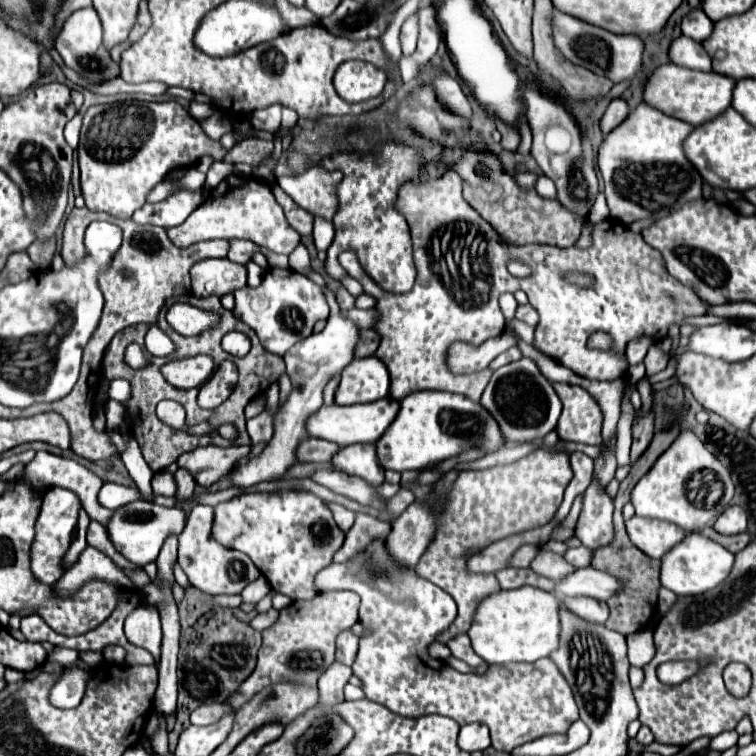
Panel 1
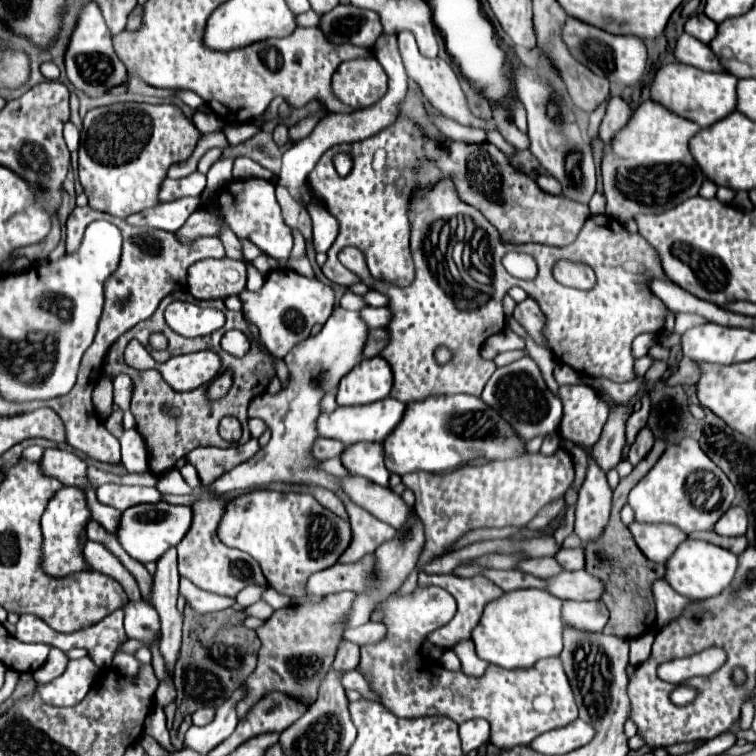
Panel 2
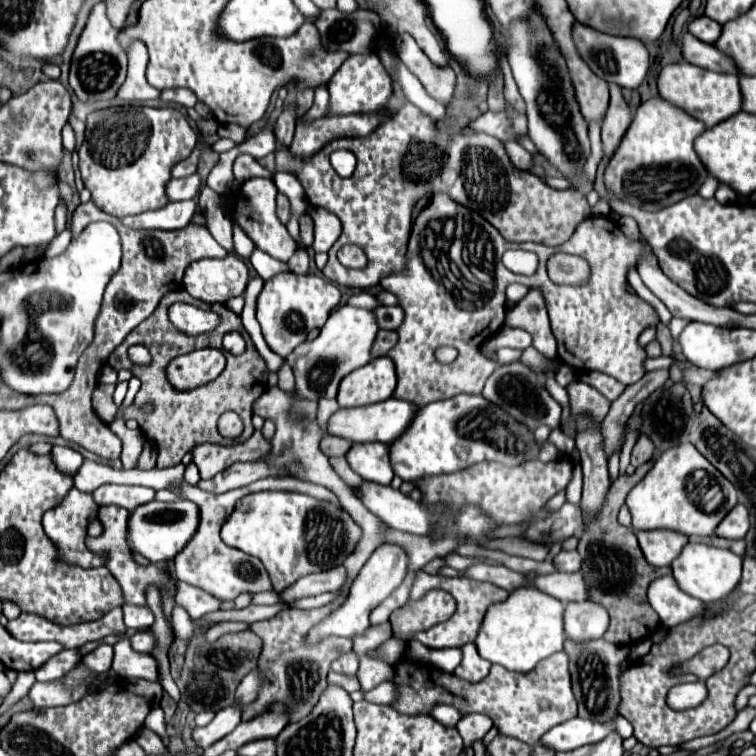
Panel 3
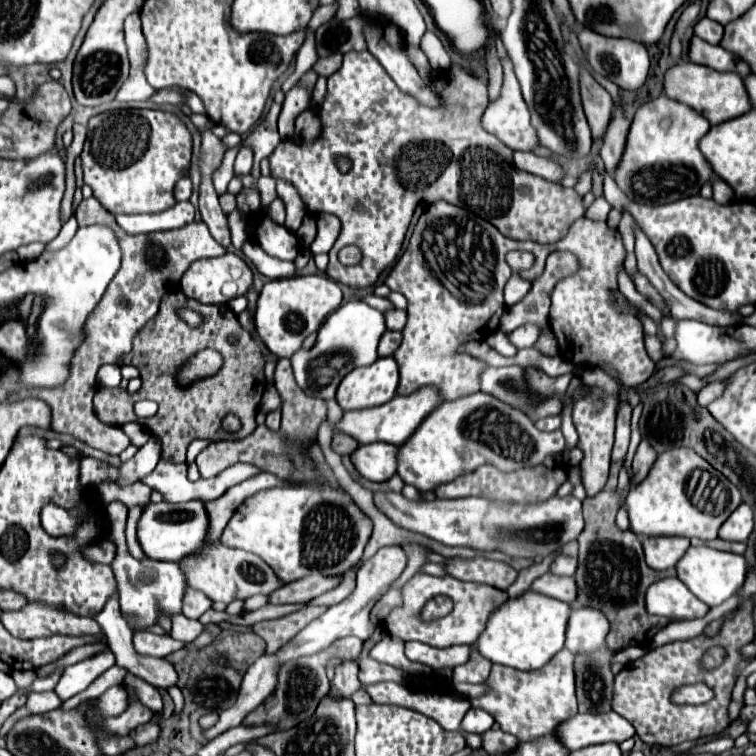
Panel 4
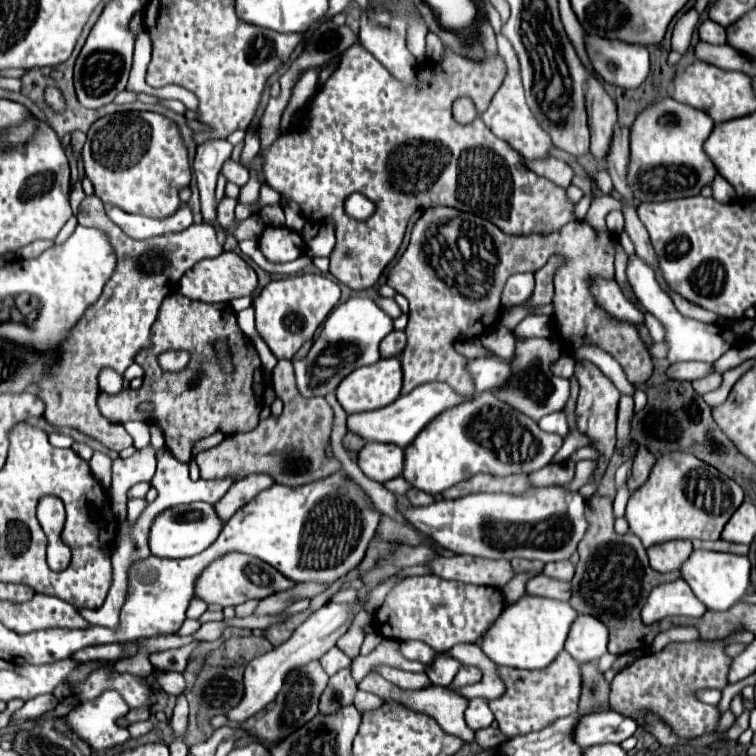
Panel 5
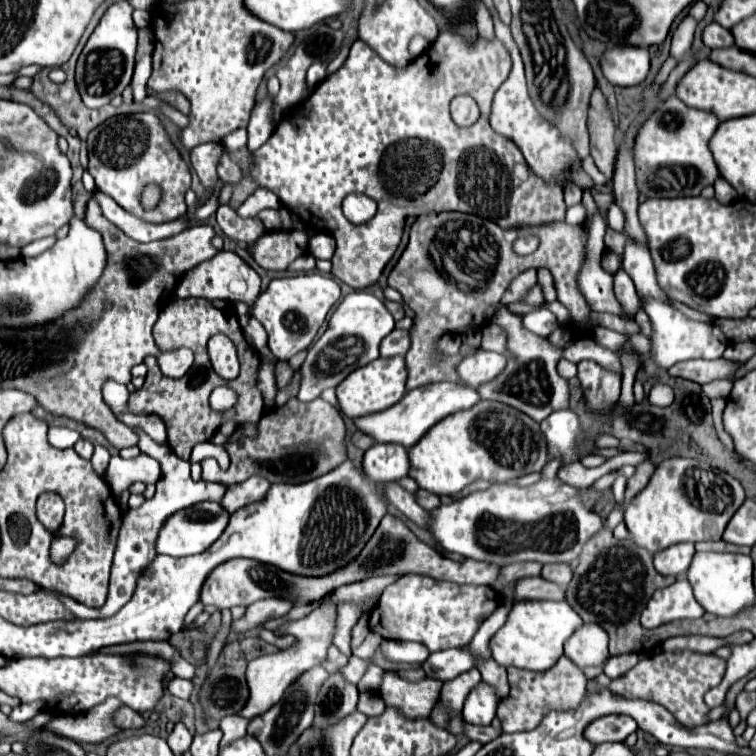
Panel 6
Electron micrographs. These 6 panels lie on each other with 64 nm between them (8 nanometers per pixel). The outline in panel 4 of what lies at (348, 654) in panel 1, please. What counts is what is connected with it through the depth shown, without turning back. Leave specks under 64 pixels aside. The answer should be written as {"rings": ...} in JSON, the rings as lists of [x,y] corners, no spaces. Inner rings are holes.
{"rings":[[[344,660],[336,668],[336,676],[332,680],[332,690],[336,696],[352,696],[360,688],[358,682],[358,664],[352,660]]]}

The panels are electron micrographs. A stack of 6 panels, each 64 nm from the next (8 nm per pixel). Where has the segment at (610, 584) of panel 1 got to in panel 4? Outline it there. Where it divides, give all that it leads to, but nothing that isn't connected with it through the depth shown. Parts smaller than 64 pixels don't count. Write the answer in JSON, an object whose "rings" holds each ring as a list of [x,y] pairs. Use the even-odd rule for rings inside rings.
{"rings":[[[546,572],[544,576],[536,578],[532,582],[532,590],[562,600],[566,604],[574,602],[574,596],[578,596],[578,586],[574,584],[574,578],[566,578],[566,576],[554,576],[550,572]]]}

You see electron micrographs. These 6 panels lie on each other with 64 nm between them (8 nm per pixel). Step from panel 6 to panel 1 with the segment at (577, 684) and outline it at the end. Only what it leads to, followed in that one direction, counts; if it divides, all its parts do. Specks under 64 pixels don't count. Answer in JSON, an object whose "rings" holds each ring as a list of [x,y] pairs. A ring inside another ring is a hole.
{"rings":[[[378,540],[378,544],[372,544],[370,548],[366,548],[366,552],[354,556],[354,560],[330,564],[328,568],[324,568],[316,576],[316,588],[318,592],[352,590],[360,596],[358,621],[364,626],[364,634],[360,636],[358,656],[352,664],[352,672],[360,678],[362,690],[368,700],[384,704],[400,716],[416,718],[426,714],[442,714],[456,720],[460,726],[464,722],[486,724],[490,730],[492,748],[504,752],[512,752],[516,746],[548,734],[568,732],[570,724],[579,719],[579,708],[574,702],[572,690],[550,658],[536,660],[534,664],[492,664],[482,676],[462,674],[450,668],[444,660],[432,658],[428,654],[428,648],[438,634],[450,628],[450,622],[458,614],[456,604],[452,596],[446,594],[442,588],[422,580],[422,576],[418,576],[414,568],[410,568],[410,572],[398,572],[398,568],[394,568],[394,560],[390,560],[390,554],[386,554],[386,540]]]}

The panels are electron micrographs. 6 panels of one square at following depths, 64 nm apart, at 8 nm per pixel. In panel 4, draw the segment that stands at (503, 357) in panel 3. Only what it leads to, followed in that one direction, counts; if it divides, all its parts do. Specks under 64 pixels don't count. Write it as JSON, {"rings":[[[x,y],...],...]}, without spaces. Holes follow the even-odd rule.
{"rings":[[[496,330],[492,336],[488,336],[486,338],[486,342],[498,352],[498,354],[502,354],[502,356],[516,356],[516,348],[512,348],[512,344],[508,344],[508,340],[506,340],[506,334],[502,332],[502,330]]]}

